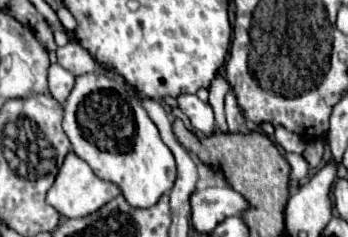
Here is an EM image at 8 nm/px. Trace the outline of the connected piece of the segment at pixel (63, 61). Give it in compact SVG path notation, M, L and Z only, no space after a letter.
M68 43L64 47L56 49L58 55L58 63L68 69L70 73L78 75L86 75L86 73L94 73L96 71L96 61L92 59L92 55L80 47L78 43Z

